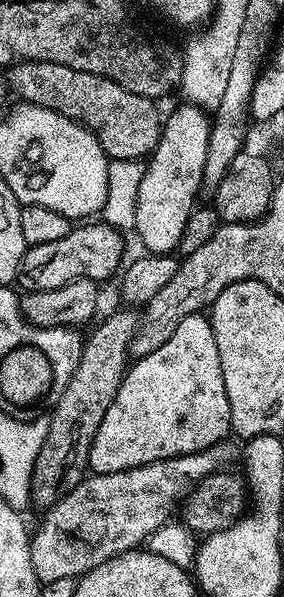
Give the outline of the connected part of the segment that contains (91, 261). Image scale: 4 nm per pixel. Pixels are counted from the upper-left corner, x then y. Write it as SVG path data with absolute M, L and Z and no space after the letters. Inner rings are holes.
M85 222L80 226L70 227L68 234L55 242L28 245L19 262L16 283L22 284L25 292L38 292L59 290L59 286L67 286L67 282L76 280L104 282L108 276L116 277L123 264L121 255L125 252L121 236L118 229L104 222Z

